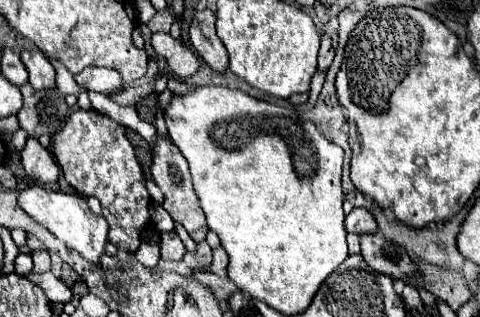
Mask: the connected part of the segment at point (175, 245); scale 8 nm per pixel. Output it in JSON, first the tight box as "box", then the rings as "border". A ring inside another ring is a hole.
{"box":[159,231,187,261],"border":[[[163,231],[159,237],[161,237],[161,257],[163,259],[171,259],[171,261],[183,259],[187,249],[185,249],[185,245],[181,243],[181,239],[175,233]]]}

